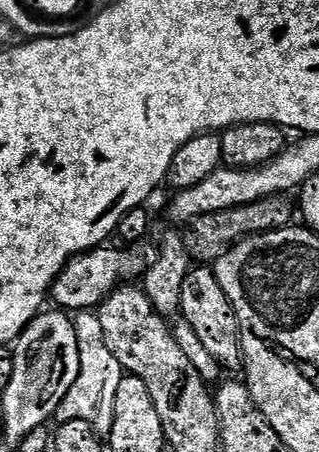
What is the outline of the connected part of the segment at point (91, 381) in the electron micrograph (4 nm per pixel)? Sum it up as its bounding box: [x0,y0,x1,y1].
[53,312,124,436]

